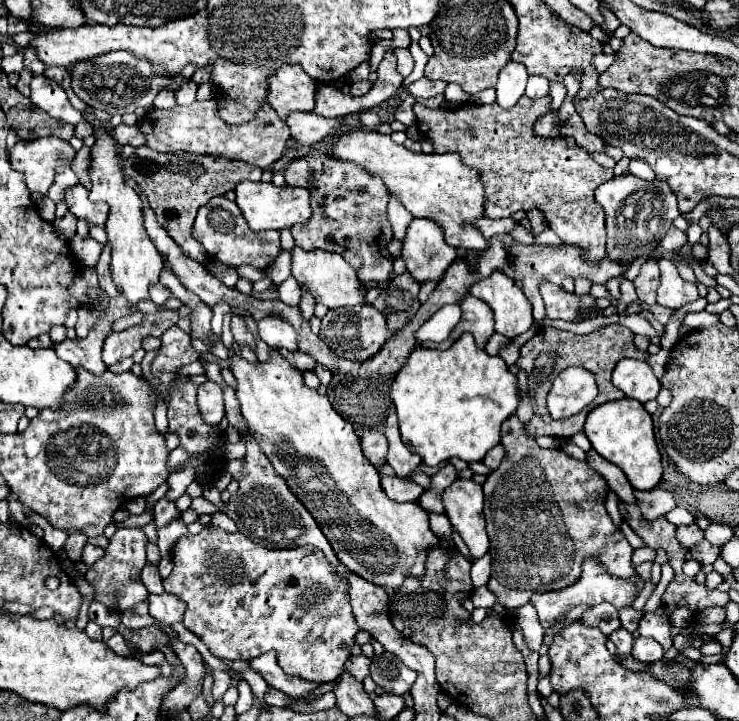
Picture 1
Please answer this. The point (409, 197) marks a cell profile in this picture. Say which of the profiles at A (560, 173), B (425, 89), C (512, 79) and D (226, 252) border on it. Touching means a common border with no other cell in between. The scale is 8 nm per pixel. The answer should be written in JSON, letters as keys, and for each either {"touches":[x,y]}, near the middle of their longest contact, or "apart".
{"A":{"touches":[471,167]},"B":"apart","C":"apart","D":"apart"}

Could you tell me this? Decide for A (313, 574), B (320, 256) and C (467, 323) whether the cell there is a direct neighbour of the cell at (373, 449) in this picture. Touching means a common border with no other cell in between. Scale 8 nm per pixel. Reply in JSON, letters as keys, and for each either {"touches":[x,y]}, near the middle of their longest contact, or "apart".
{"A":"apart","B":"apart","C":"apart"}

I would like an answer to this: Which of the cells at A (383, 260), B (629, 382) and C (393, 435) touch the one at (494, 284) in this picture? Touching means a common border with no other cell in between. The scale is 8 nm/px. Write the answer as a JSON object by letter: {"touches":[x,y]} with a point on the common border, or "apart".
{"A":"apart","B":"apart","C":"apart"}

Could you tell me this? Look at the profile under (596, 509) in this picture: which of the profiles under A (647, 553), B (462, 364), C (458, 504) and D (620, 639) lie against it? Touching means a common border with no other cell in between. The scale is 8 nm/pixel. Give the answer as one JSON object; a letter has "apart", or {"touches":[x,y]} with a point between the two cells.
{"A":{"touches":[631,559]},"B":{"touches":[501,426]},"C":{"touches":[485,520]},"D":"apart"}

